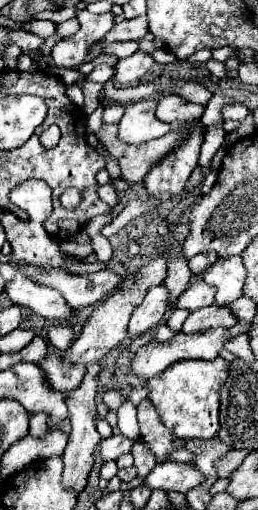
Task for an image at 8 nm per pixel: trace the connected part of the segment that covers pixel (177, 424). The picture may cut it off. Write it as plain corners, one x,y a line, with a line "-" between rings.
224,358
208,360
184,360
168,366
164,374
148,380
148,398
156,406
160,420
176,438
214,438
218,434
218,408
220,388
228,378
228,362

